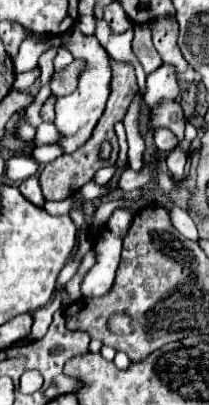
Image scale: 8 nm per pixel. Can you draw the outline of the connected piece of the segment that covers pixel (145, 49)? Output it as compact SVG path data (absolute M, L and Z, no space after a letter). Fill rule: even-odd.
M133 24L132 27L135 29L133 51L135 51L137 59L141 61L141 65L143 65L145 73L149 75L149 73L157 71L157 69L163 65L163 61L161 61L161 57L159 57L157 49L155 49L155 47L153 47L153 43L151 43L151 29L149 29L149 25Z

